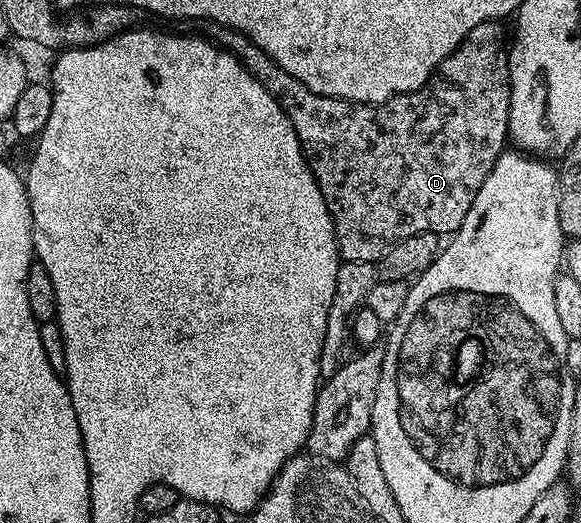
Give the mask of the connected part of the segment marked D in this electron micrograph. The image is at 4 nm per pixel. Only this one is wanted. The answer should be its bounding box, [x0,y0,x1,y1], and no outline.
[200,19,511,264]

